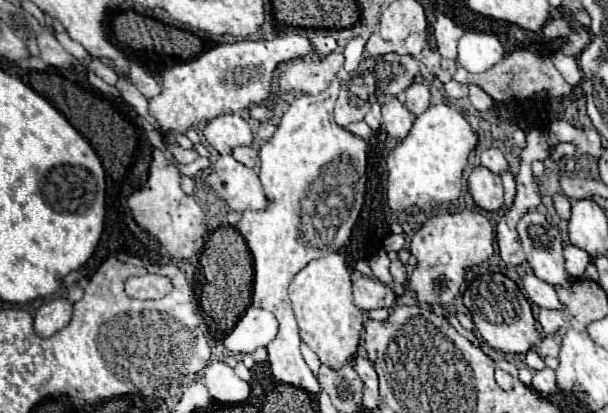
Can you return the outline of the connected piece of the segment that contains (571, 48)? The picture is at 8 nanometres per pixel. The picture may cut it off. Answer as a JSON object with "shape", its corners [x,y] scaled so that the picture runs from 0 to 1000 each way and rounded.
{"shape":[[[954,70],[954,80],[951,75],[944,75],[938,90],[934,90],[934,99],[924,109],[924,128],[931,128],[931,133],[951,133],[951,128],[957,128],[957,119],[970,104],[970,94],[974,94],[974,85],[964,75],[964,70]]]}

